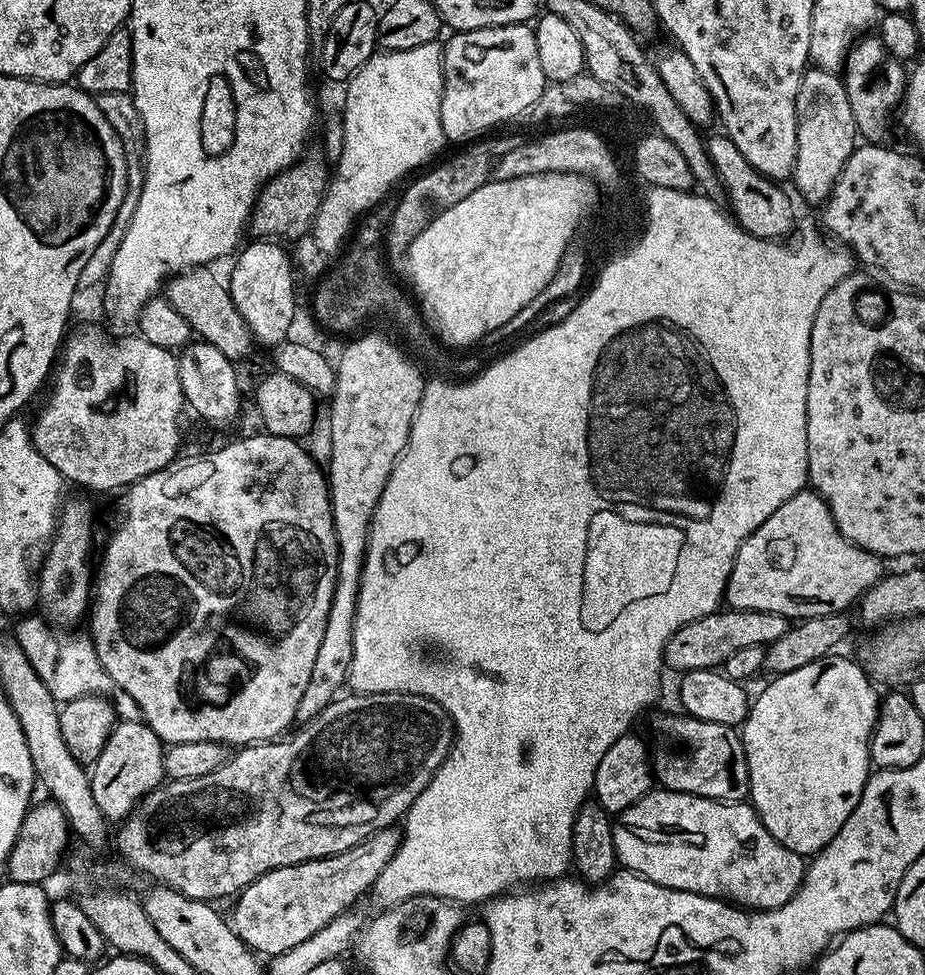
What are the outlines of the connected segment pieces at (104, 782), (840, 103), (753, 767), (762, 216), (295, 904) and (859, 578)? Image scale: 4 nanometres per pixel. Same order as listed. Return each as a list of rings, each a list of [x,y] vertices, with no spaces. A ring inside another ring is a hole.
[[[121,719],[115,725],[103,750],[90,768],[94,802],[98,810],[104,812],[104,819],[109,822],[120,822],[127,818],[141,798],[160,787],[165,779],[165,745],[147,724],[136,720]]]
[[[815,66],[805,71],[796,99],[796,133],[798,150],[790,177],[791,183],[796,183],[802,199],[809,200],[816,206],[823,205],[832,193],[838,174],[842,174],[842,166],[858,146],[850,98],[846,94],[843,79],[837,73]]]
[[[829,654],[770,679],[754,696],[742,725],[750,803],[774,839],[805,858],[822,851],[830,838],[842,830],[842,822],[854,814],[854,806],[858,806],[870,775],[868,743],[872,741],[876,715],[880,712],[877,685],[855,659],[836,655]]]
[[[723,134],[708,136],[706,145],[710,162],[714,162],[714,170],[724,187],[726,204],[735,223],[751,236],[763,240],[780,240],[787,237],[793,231],[797,220],[796,212],[792,209],[791,198],[780,189],[783,187],[777,181],[758,174],[758,170],[754,170],[754,166],[746,162],[745,156],[738,151],[738,146],[734,146],[734,142],[728,136]],[[792,223],[794,223],[793,228]]]
[[[399,827],[383,828],[374,834],[370,834],[358,846],[350,846],[350,850],[342,850],[333,856],[323,856],[317,860],[307,860],[301,864],[291,864],[281,868],[271,868],[266,874],[262,874],[254,882],[250,882],[238,893],[230,915],[230,923],[238,938],[251,948],[253,952],[264,958],[280,956],[286,950],[294,950],[298,942],[306,942],[310,934],[329,927],[337,918],[343,917],[344,912],[360,895],[371,893],[374,882],[386,866],[390,866],[390,860],[400,849],[402,832]]]
[[[814,490],[794,494],[738,550],[724,600],[728,608],[766,610],[799,622],[848,612],[885,575],[881,557],[842,538],[826,502]]]

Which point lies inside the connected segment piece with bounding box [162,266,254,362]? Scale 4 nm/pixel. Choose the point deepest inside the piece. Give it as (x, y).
(204, 300)

